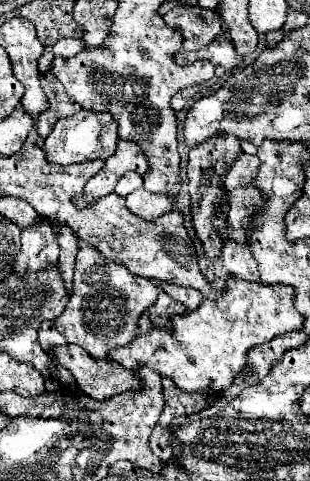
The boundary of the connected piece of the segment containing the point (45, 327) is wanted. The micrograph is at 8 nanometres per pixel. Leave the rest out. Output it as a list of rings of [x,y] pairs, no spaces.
[[[43,321],[38,329],[38,341],[43,350],[51,350],[57,344],[67,344],[67,340],[59,334],[57,338],[57,330],[53,326],[52,321]]]

